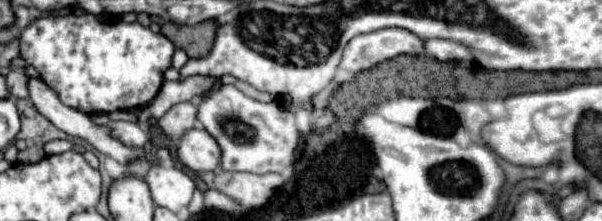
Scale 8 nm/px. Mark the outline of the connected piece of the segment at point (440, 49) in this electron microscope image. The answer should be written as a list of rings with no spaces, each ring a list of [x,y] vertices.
[[[428,40],[424,44],[426,44],[426,52],[440,62],[456,62],[470,58],[470,50],[464,44],[452,40]]]

